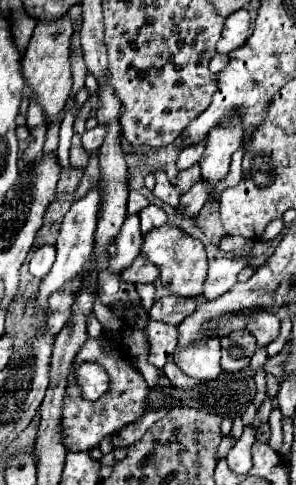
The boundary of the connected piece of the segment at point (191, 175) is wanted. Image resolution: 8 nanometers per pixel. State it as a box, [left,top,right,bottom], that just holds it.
[176,164,200,192]

